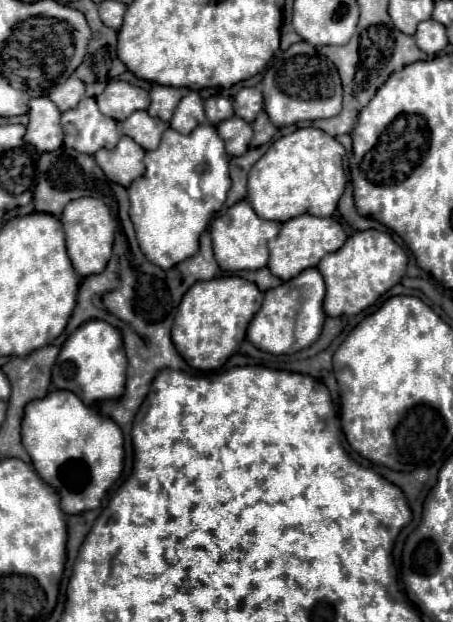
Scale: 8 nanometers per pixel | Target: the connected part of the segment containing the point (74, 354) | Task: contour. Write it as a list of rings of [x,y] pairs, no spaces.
[[[98,319],[86,321],[66,339],[52,369],[54,387],[76,393],[88,405],[120,397],[124,391],[124,381],[126,381],[126,353],[122,349],[122,337],[116,327]]]

